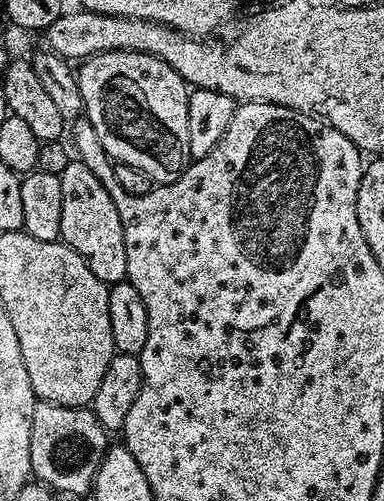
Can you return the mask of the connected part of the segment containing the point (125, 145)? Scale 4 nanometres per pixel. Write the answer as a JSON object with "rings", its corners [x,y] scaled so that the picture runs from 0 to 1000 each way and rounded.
{"rings":[[[339,100],[247,108],[219,118],[208,132],[198,150],[221,210],[216,228],[247,255],[247,271],[258,287],[268,287],[286,317],[294,323],[341,327],[341,335],[362,335],[362,343],[372,343],[409,367],[466,359],[466,351],[497,321],[487,287],[487,208],[495,174],[477,160],[477,152],[466,152],[466,144],[445,136],[445,128],[404,112]]]}

